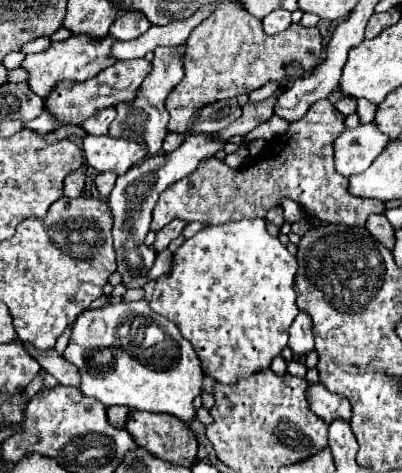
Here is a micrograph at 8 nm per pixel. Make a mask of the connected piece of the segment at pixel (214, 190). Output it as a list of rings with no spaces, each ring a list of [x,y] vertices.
[[[329,99],[317,101],[303,119],[289,123],[289,131],[271,141],[263,151],[263,161],[229,169],[219,159],[209,159],[199,165],[195,173],[173,183],[161,193],[159,203],[153,209],[151,231],[159,231],[173,219],[187,223],[199,221],[207,225],[219,225],[227,221],[241,221],[247,217],[265,217],[267,211],[283,197],[297,201],[307,215],[327,223],[341,223],[347,227],[365,227],[365,221],[373,213],[385,213],[383,201],[351,197],[347,191],[347,179],[341,177],[333,165],[333,141],[345,129],[343,115],[331,105]]]

